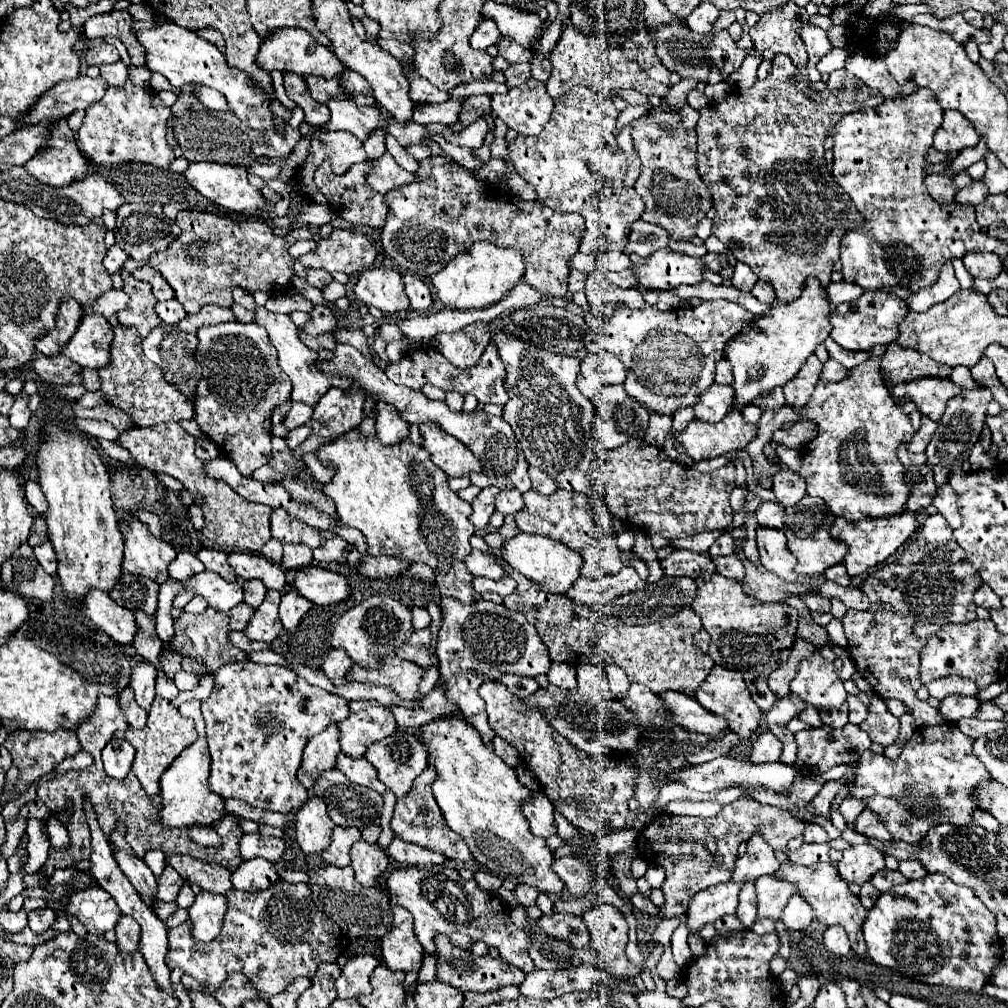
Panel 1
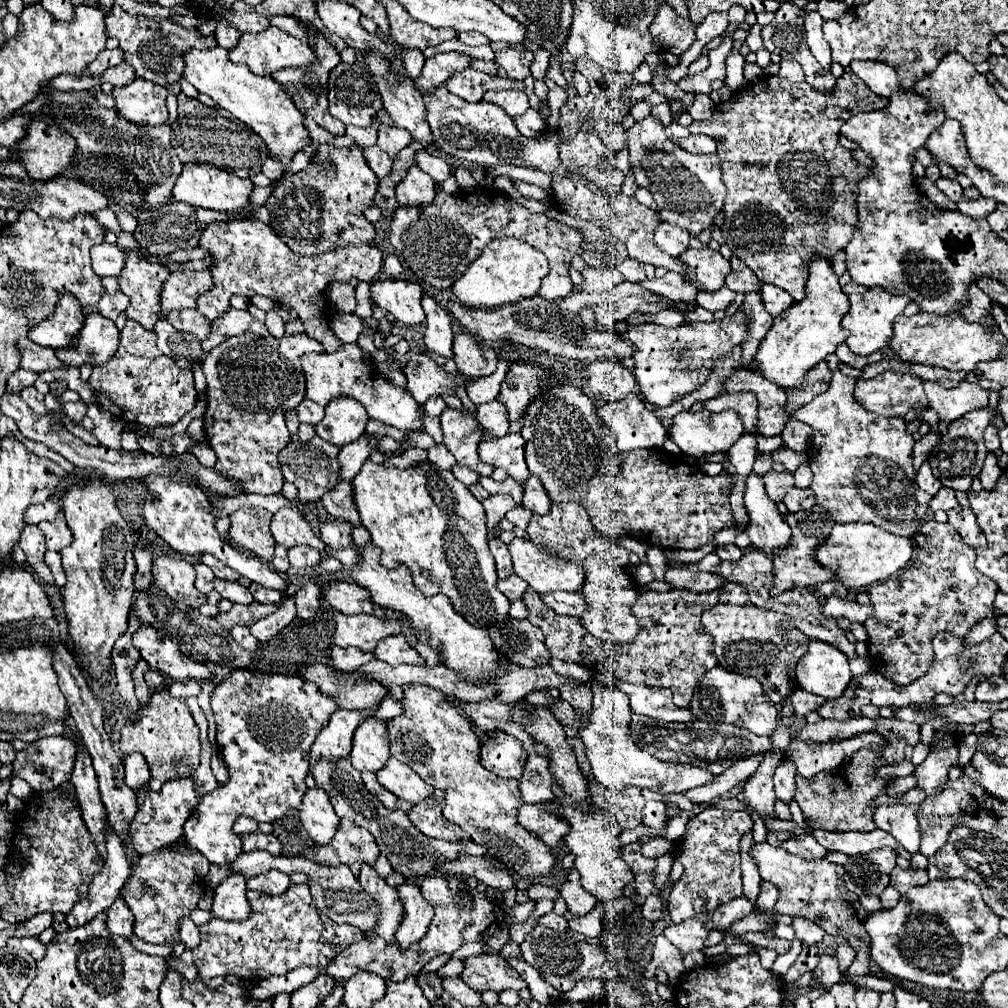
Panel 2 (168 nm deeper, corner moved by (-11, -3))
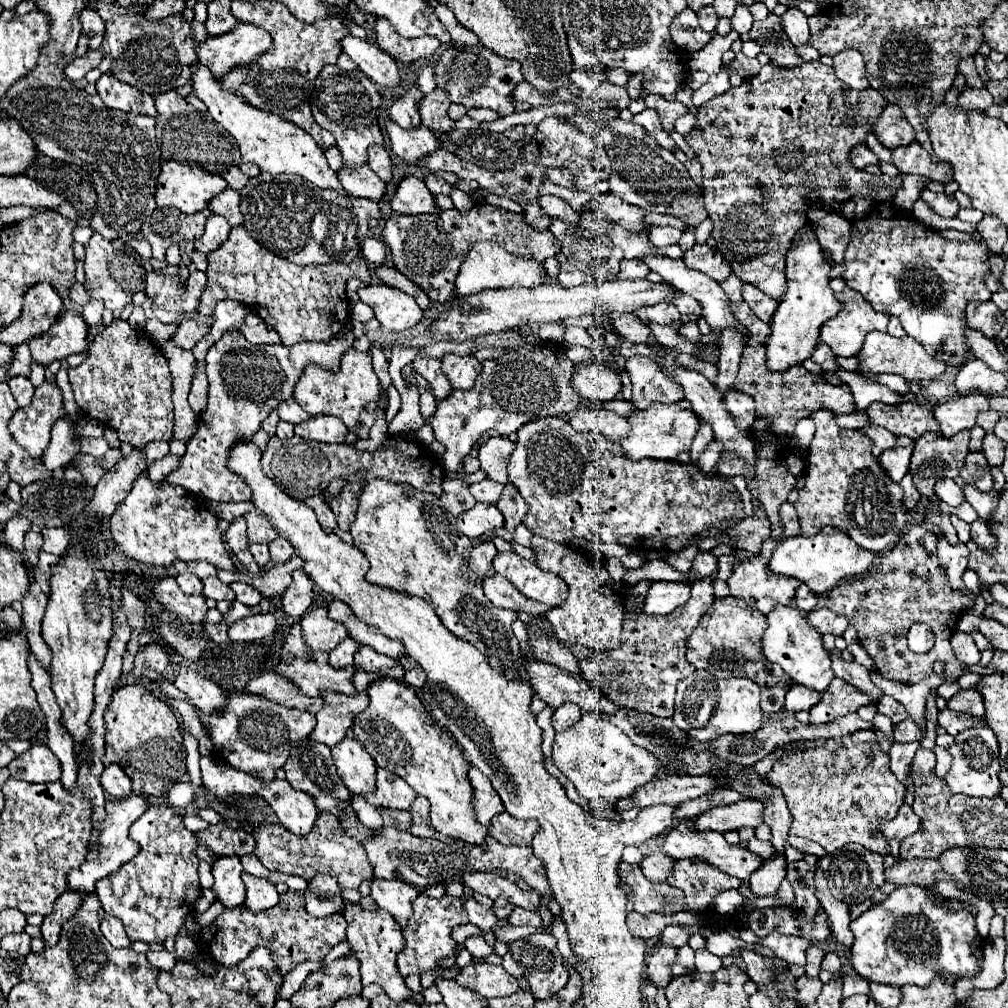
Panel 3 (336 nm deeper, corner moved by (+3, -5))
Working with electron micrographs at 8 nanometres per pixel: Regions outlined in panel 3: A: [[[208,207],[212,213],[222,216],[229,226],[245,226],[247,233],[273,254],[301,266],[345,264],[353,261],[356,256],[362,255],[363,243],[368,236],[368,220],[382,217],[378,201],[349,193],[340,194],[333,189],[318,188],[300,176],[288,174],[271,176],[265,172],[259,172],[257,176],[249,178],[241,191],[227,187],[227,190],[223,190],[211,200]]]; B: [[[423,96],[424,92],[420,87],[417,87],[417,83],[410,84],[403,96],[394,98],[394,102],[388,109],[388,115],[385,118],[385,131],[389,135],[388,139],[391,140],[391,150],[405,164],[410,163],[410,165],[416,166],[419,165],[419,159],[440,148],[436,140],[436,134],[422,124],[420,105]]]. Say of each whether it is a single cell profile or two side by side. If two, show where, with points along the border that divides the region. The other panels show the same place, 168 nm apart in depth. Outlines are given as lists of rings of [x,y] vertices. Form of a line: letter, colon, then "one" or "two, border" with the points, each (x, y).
A: two, border (240, 191), (239, 208), (243, 217), (242, 224)
B: two, border (388, 114), (403, 127), (413, 127), (419, 123), (421, 124)

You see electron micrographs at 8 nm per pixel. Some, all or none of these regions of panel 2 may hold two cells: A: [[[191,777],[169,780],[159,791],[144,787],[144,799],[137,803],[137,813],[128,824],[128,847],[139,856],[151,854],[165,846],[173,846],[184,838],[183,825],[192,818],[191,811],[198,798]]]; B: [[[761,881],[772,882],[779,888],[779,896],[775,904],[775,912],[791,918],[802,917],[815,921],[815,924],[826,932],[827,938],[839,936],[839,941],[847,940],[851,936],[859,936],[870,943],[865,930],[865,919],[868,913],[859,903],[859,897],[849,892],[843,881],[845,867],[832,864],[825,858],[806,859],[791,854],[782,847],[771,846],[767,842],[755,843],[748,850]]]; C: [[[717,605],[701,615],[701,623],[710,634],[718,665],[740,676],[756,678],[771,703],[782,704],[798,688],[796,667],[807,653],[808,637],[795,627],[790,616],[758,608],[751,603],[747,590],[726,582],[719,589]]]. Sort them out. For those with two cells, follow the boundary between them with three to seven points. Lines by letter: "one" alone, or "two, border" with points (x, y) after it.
A: one
B: one
C: one

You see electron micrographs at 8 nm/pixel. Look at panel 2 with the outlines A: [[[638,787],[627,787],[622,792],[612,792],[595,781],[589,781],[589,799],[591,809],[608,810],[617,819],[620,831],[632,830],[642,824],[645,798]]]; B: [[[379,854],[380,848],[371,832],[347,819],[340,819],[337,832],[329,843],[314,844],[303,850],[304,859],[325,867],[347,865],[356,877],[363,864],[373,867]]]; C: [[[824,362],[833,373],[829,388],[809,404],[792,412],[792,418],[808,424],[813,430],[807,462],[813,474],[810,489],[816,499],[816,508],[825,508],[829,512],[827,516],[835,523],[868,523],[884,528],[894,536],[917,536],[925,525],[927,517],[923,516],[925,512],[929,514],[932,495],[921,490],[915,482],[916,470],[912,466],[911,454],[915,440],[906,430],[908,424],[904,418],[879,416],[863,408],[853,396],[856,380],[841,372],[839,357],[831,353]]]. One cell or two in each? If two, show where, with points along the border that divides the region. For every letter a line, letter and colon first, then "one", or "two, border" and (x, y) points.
A: one
B: one
C: one

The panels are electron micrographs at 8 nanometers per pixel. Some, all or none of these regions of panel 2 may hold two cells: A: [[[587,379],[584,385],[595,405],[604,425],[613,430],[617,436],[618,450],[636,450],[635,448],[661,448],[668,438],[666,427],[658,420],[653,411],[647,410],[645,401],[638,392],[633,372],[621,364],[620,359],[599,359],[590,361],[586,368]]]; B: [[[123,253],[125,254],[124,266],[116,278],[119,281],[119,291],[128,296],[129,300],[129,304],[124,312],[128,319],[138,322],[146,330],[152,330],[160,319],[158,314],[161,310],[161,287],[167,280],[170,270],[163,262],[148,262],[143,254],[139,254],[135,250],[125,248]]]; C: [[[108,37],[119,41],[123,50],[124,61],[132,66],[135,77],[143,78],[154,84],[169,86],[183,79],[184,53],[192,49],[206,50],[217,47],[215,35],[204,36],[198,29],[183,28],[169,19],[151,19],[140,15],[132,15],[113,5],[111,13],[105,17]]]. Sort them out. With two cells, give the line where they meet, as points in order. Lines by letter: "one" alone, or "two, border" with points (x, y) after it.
A: two, border (637, 392), (627, 393), (620, 399), (606, 401), (596, 407)
B: one
C: one

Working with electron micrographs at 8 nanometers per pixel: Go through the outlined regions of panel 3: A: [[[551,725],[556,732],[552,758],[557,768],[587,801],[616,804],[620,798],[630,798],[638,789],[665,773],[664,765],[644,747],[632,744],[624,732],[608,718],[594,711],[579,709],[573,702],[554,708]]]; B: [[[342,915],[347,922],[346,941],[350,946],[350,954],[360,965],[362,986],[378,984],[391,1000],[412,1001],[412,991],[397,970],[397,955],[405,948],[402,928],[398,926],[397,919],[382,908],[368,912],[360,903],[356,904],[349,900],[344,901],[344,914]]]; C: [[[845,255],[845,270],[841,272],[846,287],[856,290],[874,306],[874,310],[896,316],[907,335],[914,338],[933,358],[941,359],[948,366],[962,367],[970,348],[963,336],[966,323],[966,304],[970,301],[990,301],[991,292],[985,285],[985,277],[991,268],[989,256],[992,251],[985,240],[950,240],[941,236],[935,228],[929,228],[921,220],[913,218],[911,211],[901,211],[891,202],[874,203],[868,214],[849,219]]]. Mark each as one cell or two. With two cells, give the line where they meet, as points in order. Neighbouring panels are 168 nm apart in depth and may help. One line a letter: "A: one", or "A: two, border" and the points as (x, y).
A: two, border (582, 710), (576, 722), (556, 733)
B: one
C: one

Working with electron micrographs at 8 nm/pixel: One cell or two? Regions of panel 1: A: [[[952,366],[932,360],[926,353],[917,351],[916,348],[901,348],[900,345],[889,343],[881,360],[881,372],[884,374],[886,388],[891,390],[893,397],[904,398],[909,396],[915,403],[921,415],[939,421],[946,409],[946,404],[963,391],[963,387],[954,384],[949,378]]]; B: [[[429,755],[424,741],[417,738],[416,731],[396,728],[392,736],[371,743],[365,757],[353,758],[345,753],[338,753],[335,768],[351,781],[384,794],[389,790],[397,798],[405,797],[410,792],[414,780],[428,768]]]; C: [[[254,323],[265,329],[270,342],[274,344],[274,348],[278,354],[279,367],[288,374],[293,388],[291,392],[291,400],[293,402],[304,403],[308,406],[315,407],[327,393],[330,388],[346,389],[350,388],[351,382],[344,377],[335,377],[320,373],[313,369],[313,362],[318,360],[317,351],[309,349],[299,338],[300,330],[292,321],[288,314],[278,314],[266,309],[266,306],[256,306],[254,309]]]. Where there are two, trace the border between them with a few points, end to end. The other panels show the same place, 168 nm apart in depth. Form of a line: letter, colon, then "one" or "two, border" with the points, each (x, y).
A: two, border (948, 378), (920, 376), (896, 383), (891, 389)
B: two, border (365, 755), (365, 758), (375, 769), (377, 778), (387, 789)
C: one

